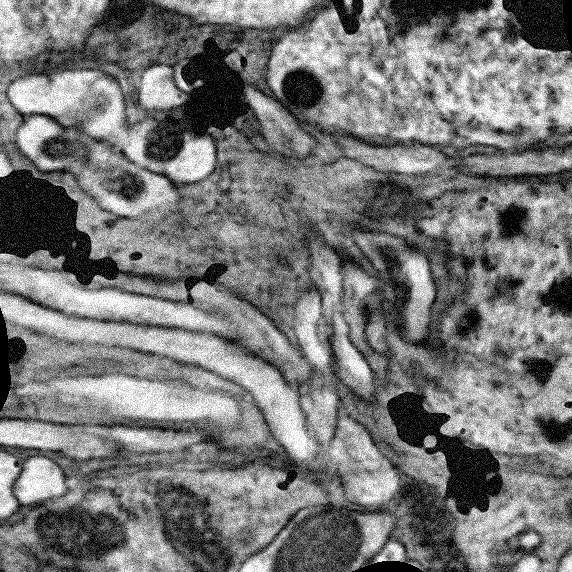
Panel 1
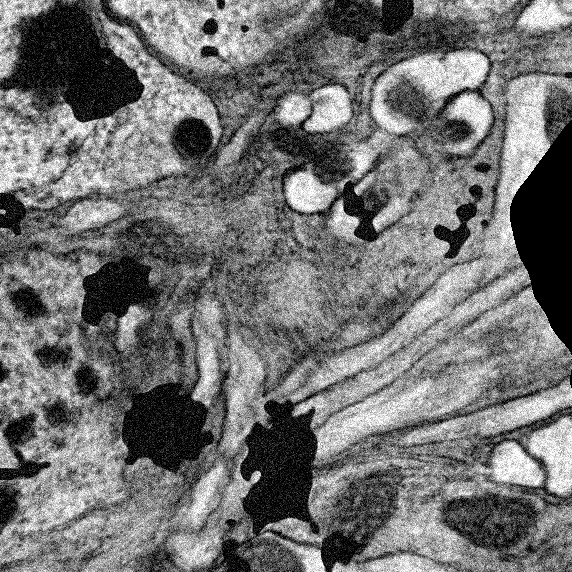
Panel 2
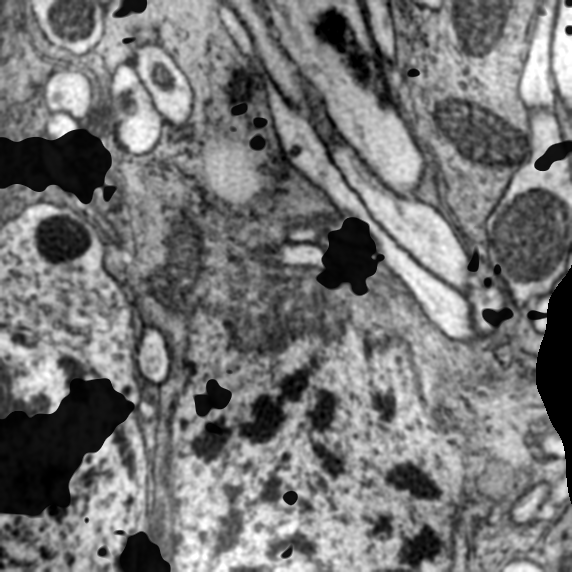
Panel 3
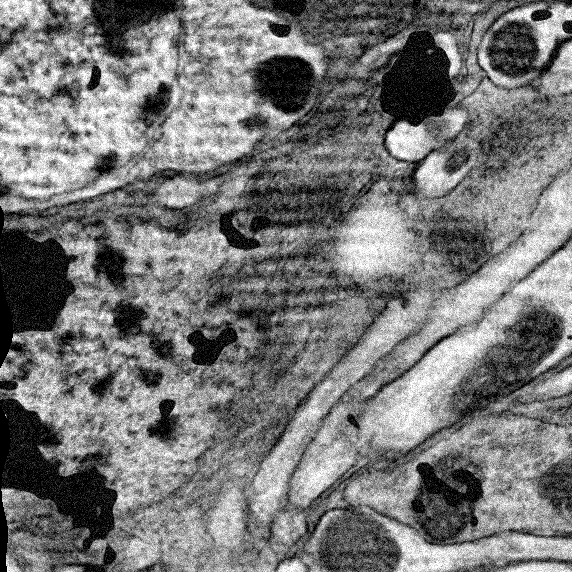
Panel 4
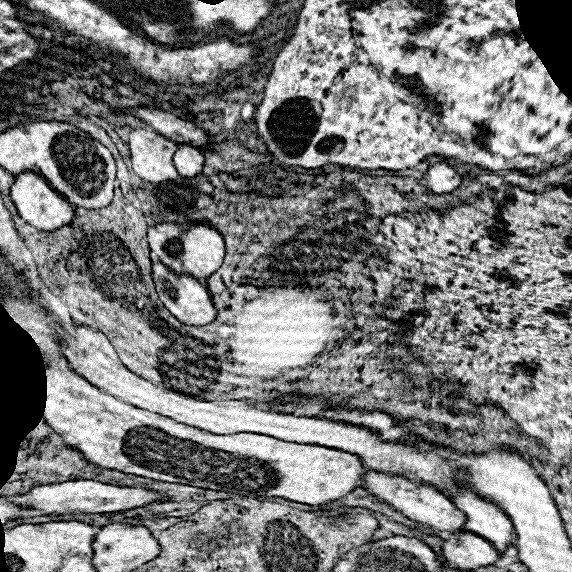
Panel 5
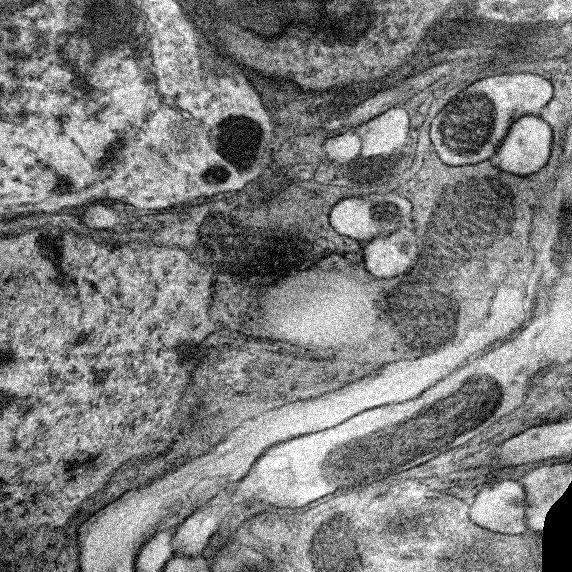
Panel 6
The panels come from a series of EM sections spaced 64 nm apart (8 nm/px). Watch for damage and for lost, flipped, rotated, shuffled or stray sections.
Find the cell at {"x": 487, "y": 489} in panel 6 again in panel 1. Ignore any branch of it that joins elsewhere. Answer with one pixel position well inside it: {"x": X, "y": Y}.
{"x": 42, "y": 481}

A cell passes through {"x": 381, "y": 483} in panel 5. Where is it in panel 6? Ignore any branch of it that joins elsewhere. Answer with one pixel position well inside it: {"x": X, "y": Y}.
{"x": 190, "y": 539}

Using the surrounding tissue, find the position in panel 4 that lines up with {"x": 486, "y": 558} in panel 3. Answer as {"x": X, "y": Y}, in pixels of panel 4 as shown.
{"x": 14, "y": 540}

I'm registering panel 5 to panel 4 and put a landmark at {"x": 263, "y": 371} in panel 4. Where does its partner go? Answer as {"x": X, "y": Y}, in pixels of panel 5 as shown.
{"x": 420, "y": 368}

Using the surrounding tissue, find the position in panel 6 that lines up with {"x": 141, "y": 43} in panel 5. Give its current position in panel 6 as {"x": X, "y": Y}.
{"x": 374, "y": 35}

